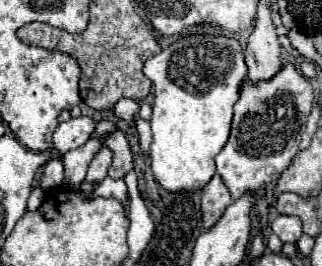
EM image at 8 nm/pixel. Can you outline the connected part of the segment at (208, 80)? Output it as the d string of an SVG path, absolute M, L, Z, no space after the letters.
M216 34L184 36L148 58L142 72L154 86L150 168L156 182L170 192L204 188L216 174L214 158L228 142L232 108L248 78L240 42Z

